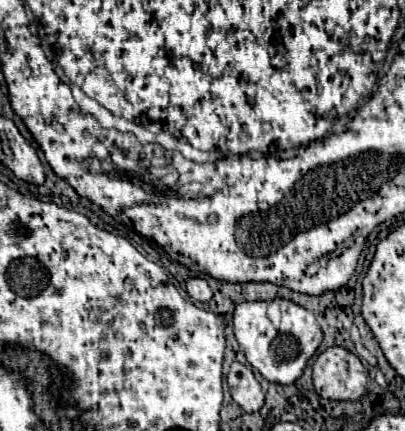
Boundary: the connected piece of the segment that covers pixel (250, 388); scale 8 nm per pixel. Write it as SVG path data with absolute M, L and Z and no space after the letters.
M239 362L231 364L231 370L227 374L227 384L233 400L245 410L245 412L257 412L263 406L263 392L261 384L253 376L251 368Z

